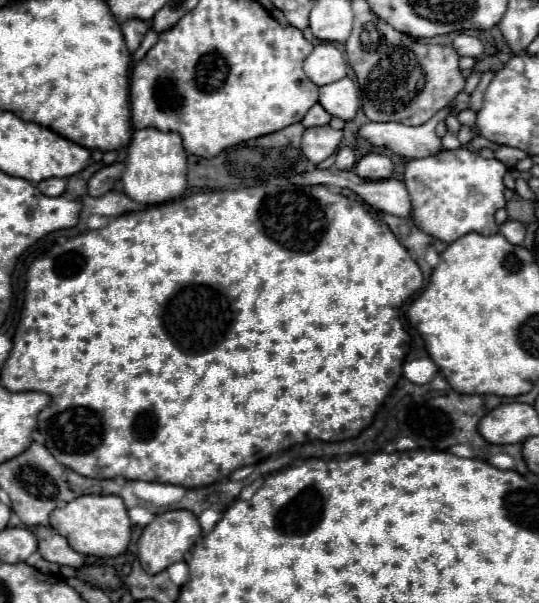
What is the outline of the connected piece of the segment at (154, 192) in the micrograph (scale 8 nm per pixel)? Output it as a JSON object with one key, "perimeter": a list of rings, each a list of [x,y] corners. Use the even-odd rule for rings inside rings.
{"perimeter":[[[155,128],[135,130],[127,148],[127,168],[121,182],[125,194],[139,204],[161,204],[181,198],[187,190],[187,152],[181,144],[181,136]]]}

